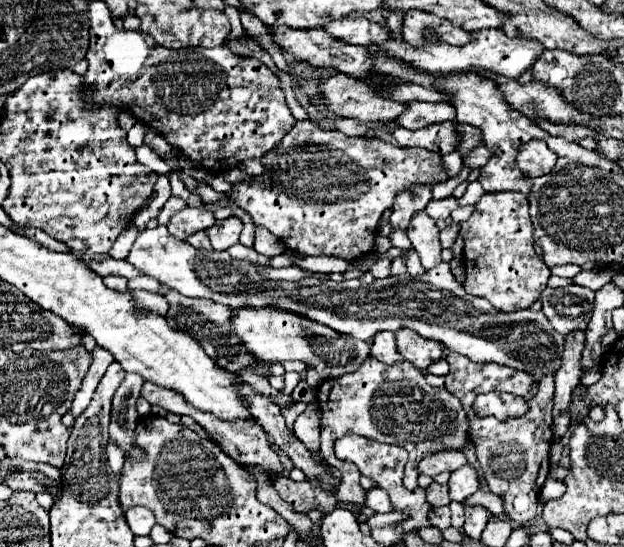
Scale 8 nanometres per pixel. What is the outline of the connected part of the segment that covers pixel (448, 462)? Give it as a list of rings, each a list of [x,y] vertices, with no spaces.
[[[440,451],[430,457],[424,457],[418,465],[418,471],[436,477],[442,471],[456,471],[462,465],[466,465],[466,457],[462,451]]]

